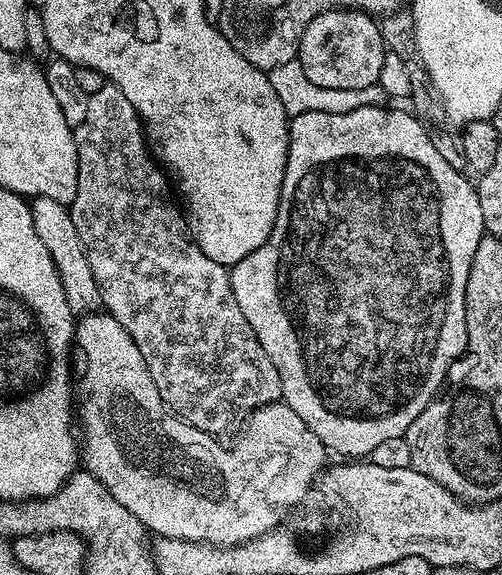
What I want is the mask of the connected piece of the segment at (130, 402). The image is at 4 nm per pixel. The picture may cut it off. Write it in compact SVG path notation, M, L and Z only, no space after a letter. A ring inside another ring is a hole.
M95 311L85 314L77 322L74 330L73 348L76 352L73 354L72 361L76 366L77 376L78 373L82 376L79 381L78 378L76 381L76 393L80 398L81 464L84 466L85 472L96 475L96 479L100 479L100 483L104 483L104 487L108 487L108 491L112 491L112 497L119 503L124 503L124 507L128 507L128 511L132 511L132 515L136 515L136 519L140 519L142 526L151 534L181 541L195 541L201 545L219 547L243 545L246 541L251 541L272 531L281 521L285 521L286 514L308 496L318 474L327 468L328 450L326 446L314 434L312 427L308 427L308 423L304 423L304 419L300 419L300 415L296 415L296 411L292 411L292 407L288 407L282 401L273 401L270 405L261 405L259 409L255 409L241 430L241 432L243 431L242 438L231 449L225 449L218 442L221 440L215 434L200 431L189 425L187 421L179 419L160 399L160 391L156 391L156 383L152 383L148 363L144 363L144 355L140 355L140 347L136 347L136 343L132 343L132 335L128 335L128 331L124 331L124 327L120 327L120 323L111 313Z

